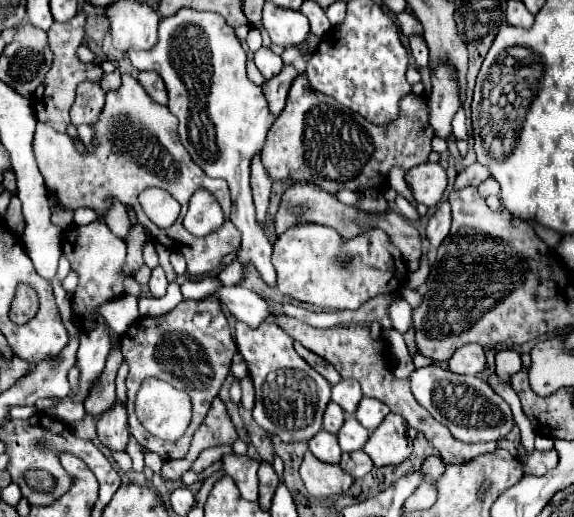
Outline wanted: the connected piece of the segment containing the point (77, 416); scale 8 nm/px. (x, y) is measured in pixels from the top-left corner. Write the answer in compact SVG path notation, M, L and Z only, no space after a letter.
M63 397L63 399L59 399L59 403L57 403L57 407L53 411L47 411L47 415L57 417L59 421L63 419L63 423L71 425L75 421L83 421L85 409L83 409L83 403L75 403L69 397Z

